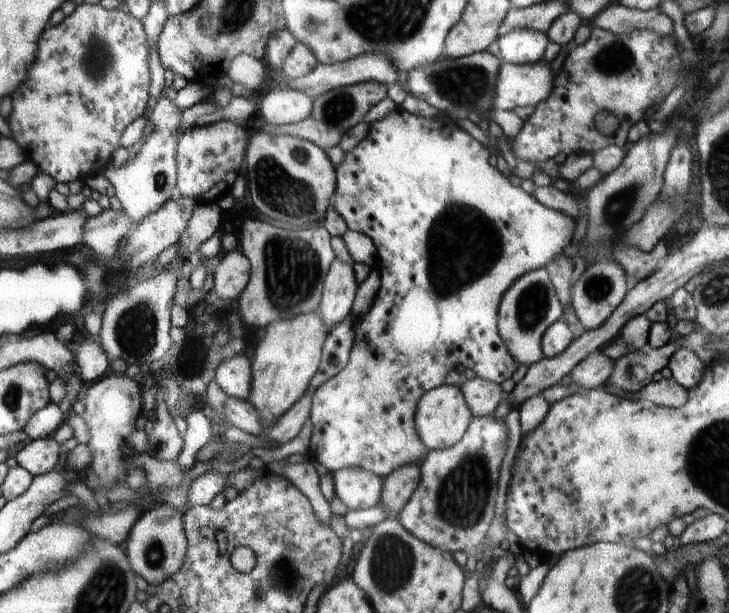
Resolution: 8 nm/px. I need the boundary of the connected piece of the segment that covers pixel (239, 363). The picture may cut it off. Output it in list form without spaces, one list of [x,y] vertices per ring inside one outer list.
[[[235,356],[223,362],[217,370],[217,384],[229,396],[237,400],[251,400],[255,390],[255,366],[247,356]]]

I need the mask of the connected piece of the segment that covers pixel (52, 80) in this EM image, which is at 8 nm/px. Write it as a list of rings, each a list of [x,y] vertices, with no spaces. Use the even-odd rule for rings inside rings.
[[[83,4],[79,8],[75,8],[73,16],[67,16],[59,26],[47,28],[47,32],[43,34],[43,48],[39,50],[39,64],[35,64],[35,68],[31,68],[31,80],[27,80],[27,84],[23,84],[23,92],[15,92],[13,96],[13,116],[9,120],[11,130],[13,130],[13,140],[19,142],[19,146],[29,152],[27,160],[31,160],[33,164],[37,164],[37,168],[41,172],[51,174],[59,184],[73,184],[75,180],[83,180],[83,176],[97,176],[97,174],[107,174],[107,170],[111,168],[111,156],[113,150],[121,148],[121,136],[125,132],[125,128],[135,122],[137,118],[141,118],[143,114],[147,114],[147,102],[151,102],[151,94],[149,94],[149,86],[151,86],[151,70],[149,70],[149,36],[147,36],[147,28],[143,26],[143,22],[139,18],[135,18],[129,12],[123,10],[109,10],[93,4]]]

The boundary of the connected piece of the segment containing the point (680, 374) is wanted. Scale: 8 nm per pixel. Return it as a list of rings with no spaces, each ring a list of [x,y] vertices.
[[[679,348],[677,352],[673,352],[667,368],[671,370],[673,380],[685,390],[699,386],[703,380],[703,372],[705,372],[705,364],[689,348]]]

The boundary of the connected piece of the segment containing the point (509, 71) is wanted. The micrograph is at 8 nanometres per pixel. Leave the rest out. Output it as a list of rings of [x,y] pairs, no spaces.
[[[503,64],[495,86],[495,110],[511,112],[521,106],[541,104],[551,92],[551,70],[545,64]]]

